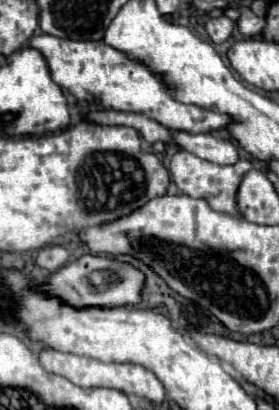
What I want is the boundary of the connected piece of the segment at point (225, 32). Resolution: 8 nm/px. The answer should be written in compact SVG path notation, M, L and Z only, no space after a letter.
M219 17L219 19L209 19L205 29L209 33L209 37L213 39L213 43L223 43L231 37L231 31L233 31L235 23L227 17Z

